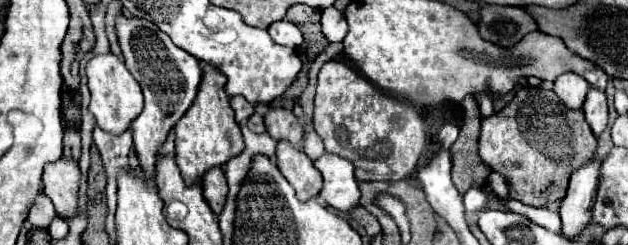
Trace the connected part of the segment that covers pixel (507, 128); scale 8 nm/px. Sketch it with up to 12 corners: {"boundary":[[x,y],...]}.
{"boundary":[[520,88],[482,120],[480,158],[532,206],[596,154],[584,112]]}

